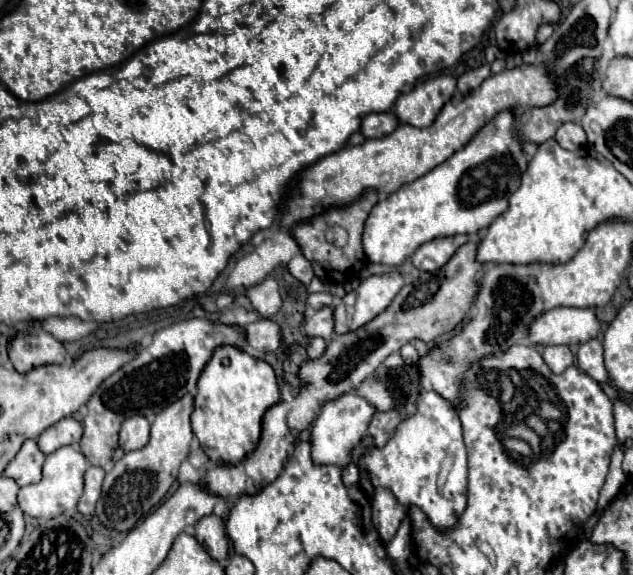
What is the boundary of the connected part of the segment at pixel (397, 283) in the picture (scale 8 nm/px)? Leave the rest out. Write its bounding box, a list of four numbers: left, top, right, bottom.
[334,270,404,334]

